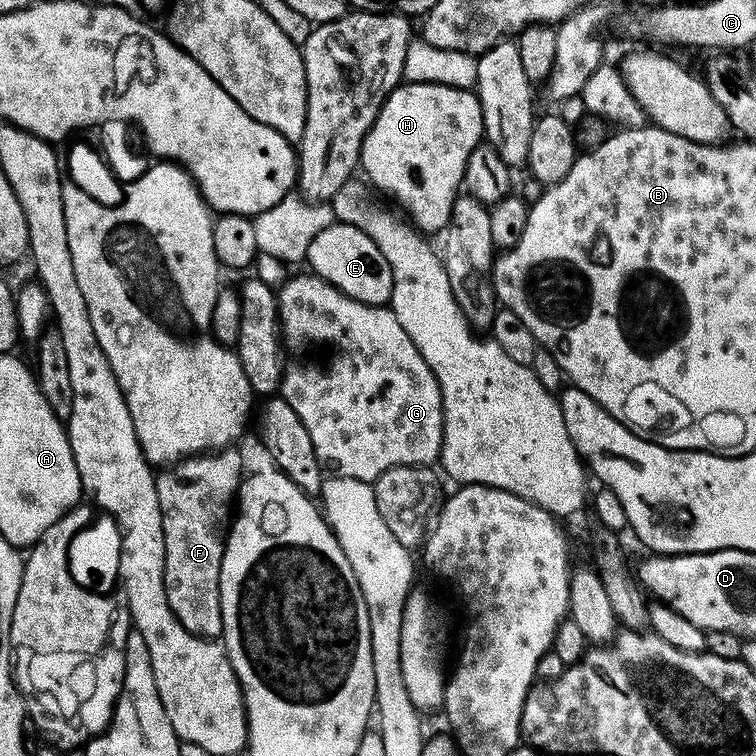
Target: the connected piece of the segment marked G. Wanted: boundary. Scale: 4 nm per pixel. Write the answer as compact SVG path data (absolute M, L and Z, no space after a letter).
M315 274L308 276L289 275L278 288L278 307L280 309L280 331L283 339L288 340L296 348L325 348L328 351L328 361L319 364L316 360L300 360L297 364L285 363L280 377L279 395L290 404L291 409L298 414L302 424L306 426L307 433L313 442L314 454L320 460L321 465L329 473L355 480L375 482L386 470L396 468L400 464L414 464L428 466L440 459L440 447L444 437L444 407L442 406L442 394L430 366L426 366L426 358L418 354L414 342L410 342L410 334L402 330L402 322L392 313L391 307L377 306L375 304L363 304L346 294L342 294L332 284L326 283L323 278Z

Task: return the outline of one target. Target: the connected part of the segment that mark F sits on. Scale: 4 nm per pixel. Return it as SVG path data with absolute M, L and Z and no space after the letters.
M229 446L223 450L213 450L207 454L189 456L183 460L175 461L171 466L163 469L164 473L156 476L156 489L158 490L158 506L162 510L162 534L164 535L164 585L166 586L166 602L170 602L170 610L196 636L216 638L224 631L222 626L222 602L220 601L220 571L222 570L222 558L224 557L224 542L228 539L230 531L230 517L234 512L234 501L237 499L242 483L240 471L244 468L244 460L235 452L235 447Z

